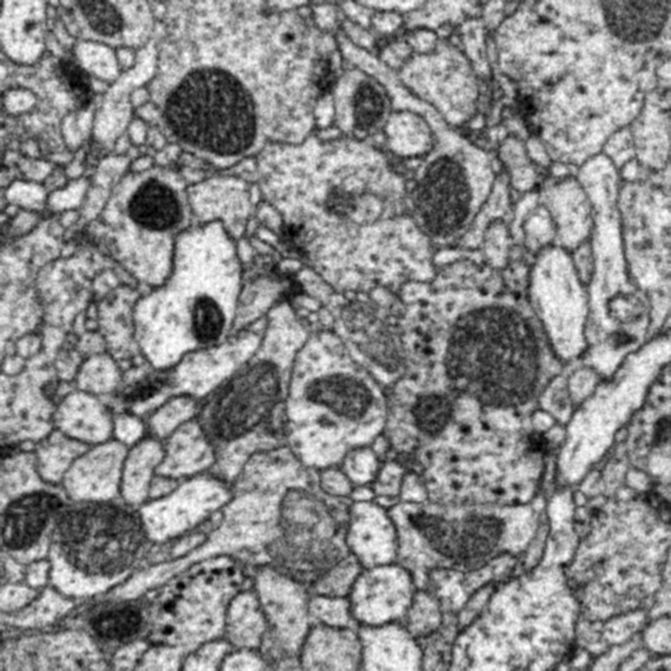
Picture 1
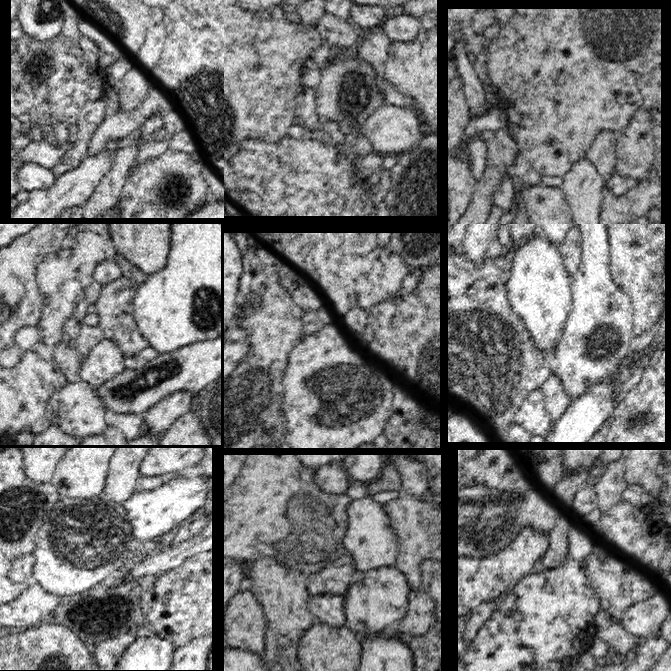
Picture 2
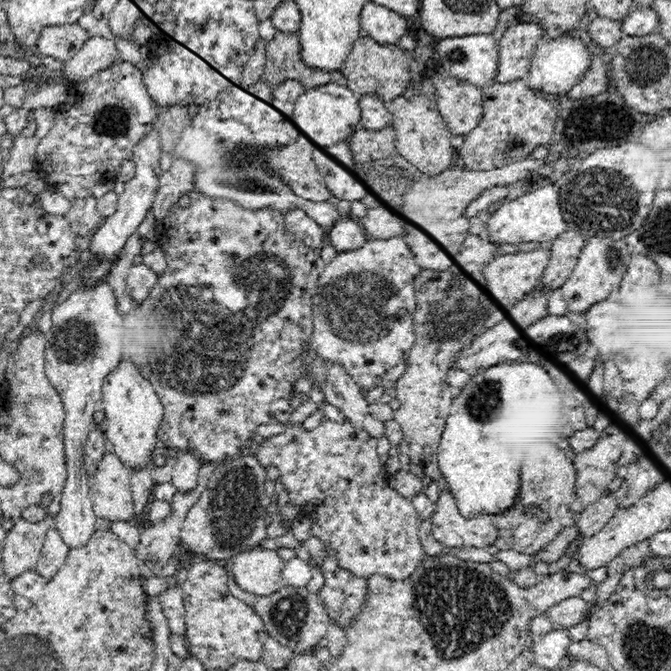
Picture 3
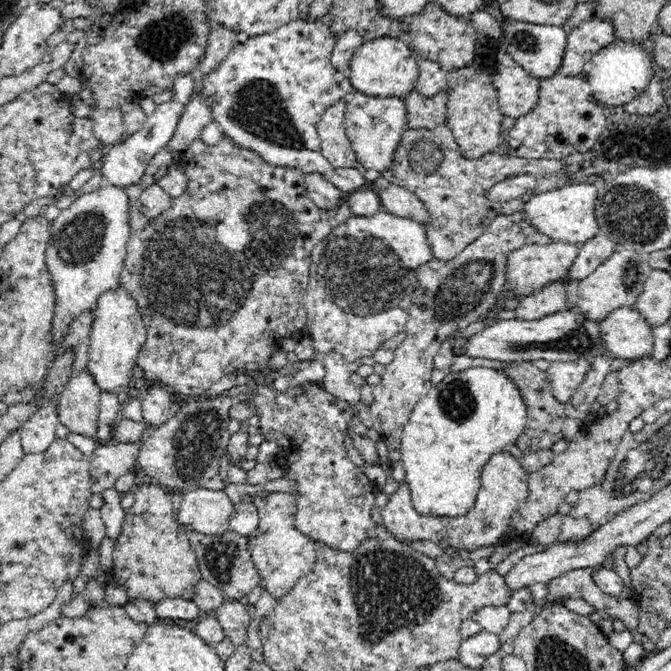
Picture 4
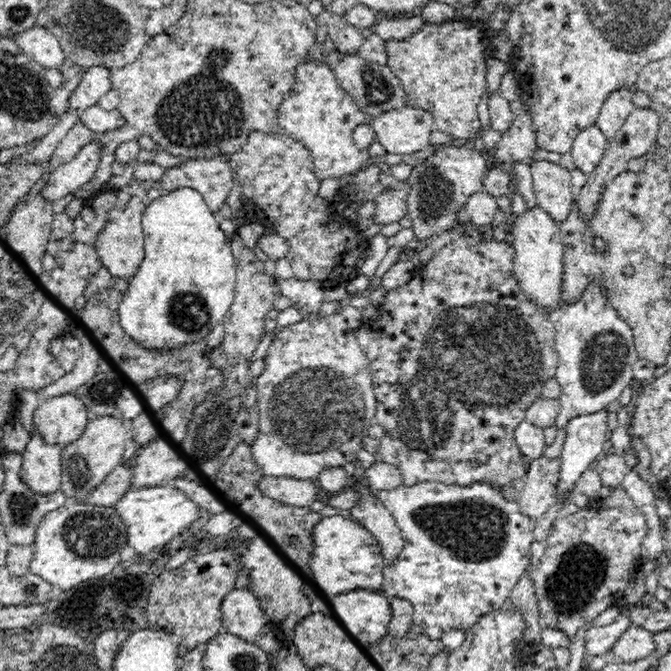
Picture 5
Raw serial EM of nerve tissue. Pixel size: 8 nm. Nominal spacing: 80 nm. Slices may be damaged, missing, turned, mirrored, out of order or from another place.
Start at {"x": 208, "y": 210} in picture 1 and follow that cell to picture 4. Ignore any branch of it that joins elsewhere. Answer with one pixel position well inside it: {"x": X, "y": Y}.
{"x": 405, "y": 523}

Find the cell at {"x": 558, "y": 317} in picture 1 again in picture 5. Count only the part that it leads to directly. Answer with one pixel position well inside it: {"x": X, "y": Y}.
{"x": 539, "y": 247}

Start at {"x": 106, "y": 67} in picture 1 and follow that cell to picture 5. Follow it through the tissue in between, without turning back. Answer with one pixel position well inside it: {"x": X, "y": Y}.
{"x": 39, "y": 44}

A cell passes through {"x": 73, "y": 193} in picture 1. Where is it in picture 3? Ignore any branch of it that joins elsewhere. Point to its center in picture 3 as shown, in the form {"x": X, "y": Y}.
{"x": 654, "y": 512}

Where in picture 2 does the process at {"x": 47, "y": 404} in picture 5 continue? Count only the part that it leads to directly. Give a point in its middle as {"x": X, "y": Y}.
{"x": 76, "y": 408}

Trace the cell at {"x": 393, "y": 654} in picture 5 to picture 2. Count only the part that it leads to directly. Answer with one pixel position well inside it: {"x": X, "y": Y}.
{"x": 430, "y": 653}

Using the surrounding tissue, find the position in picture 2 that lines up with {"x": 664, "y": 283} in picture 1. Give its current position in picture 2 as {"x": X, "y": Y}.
{"x": 653, "y": 281}

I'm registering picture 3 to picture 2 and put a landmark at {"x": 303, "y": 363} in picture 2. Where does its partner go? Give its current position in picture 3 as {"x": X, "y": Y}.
{"x": 388, "y": 346}

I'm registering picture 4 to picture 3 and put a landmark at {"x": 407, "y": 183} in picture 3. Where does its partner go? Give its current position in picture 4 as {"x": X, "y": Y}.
{"x": 445, "y": 152}

